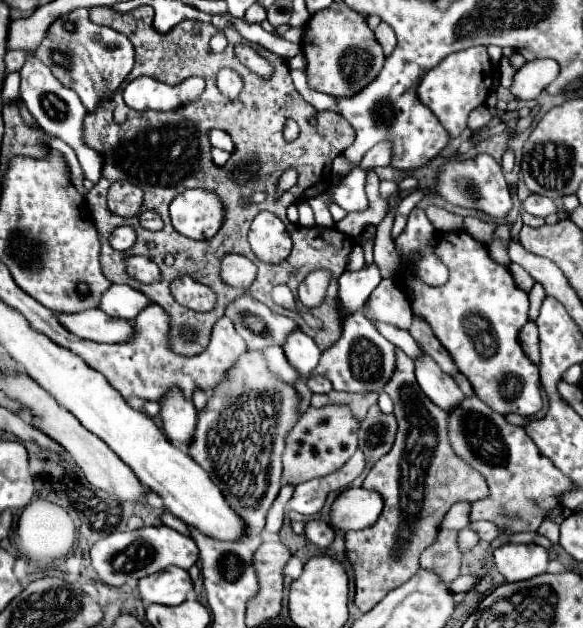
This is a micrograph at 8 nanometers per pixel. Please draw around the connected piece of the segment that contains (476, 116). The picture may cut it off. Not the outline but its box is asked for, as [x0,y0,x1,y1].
[468,105,492,131]

